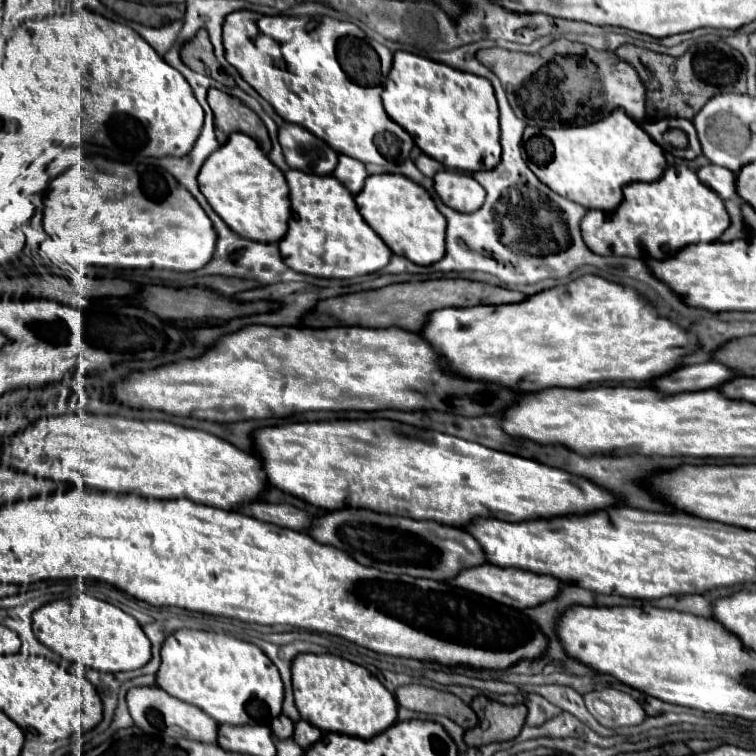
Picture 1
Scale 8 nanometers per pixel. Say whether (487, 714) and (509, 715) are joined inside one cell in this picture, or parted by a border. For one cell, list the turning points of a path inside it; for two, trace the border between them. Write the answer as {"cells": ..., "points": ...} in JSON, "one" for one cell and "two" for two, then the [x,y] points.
{"cells":"one","points":[[498,717]]}

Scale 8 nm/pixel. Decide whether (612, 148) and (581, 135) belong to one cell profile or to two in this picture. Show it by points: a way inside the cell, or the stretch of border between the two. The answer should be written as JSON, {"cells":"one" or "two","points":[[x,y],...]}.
{"cells":"one","points":[[596,137]]}

